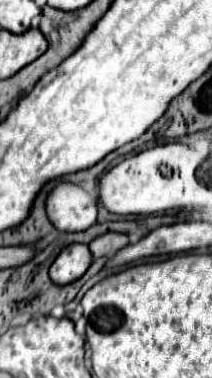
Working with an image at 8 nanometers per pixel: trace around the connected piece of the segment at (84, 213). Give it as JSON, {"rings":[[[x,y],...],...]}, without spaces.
{"rings":[[[60,183],[48,195],[46,213],[58,231],[86,231],[98,219],[94,197],[72,183]]]}

